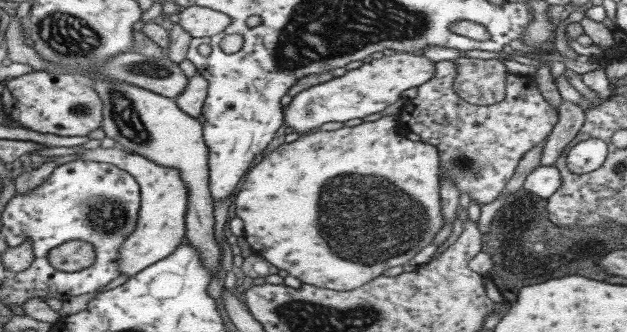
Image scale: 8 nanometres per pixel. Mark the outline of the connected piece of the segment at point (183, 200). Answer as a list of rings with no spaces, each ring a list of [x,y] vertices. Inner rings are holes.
[[[97,143],[84,147],[75,147],[75,151],[70,154],[70,160],[94,160],[98,162],[115,164],[118,168],[123,171],[129,172],[139,184],[140,188],[140,210],[139,217],[137,220],[136,228],[134,232],[122,243],[119,252],[119,268],[117,268],[121,275],[132,275],[138,274],[138,272],[144,270],[147,266],[153,265],[154,263],[170,256],[173,252],[176,252],[178,246],[185,240],[185,232],[187,231],[185,218],[187,213],[188,203],[188,188],[187,184],[182,180],[179,175],[178,169],[170,167],[162,167],[161,164],[156,164],[153,160],[147,159],[145,156],[131,153],[126,149],[120,148],[103,148]]]

